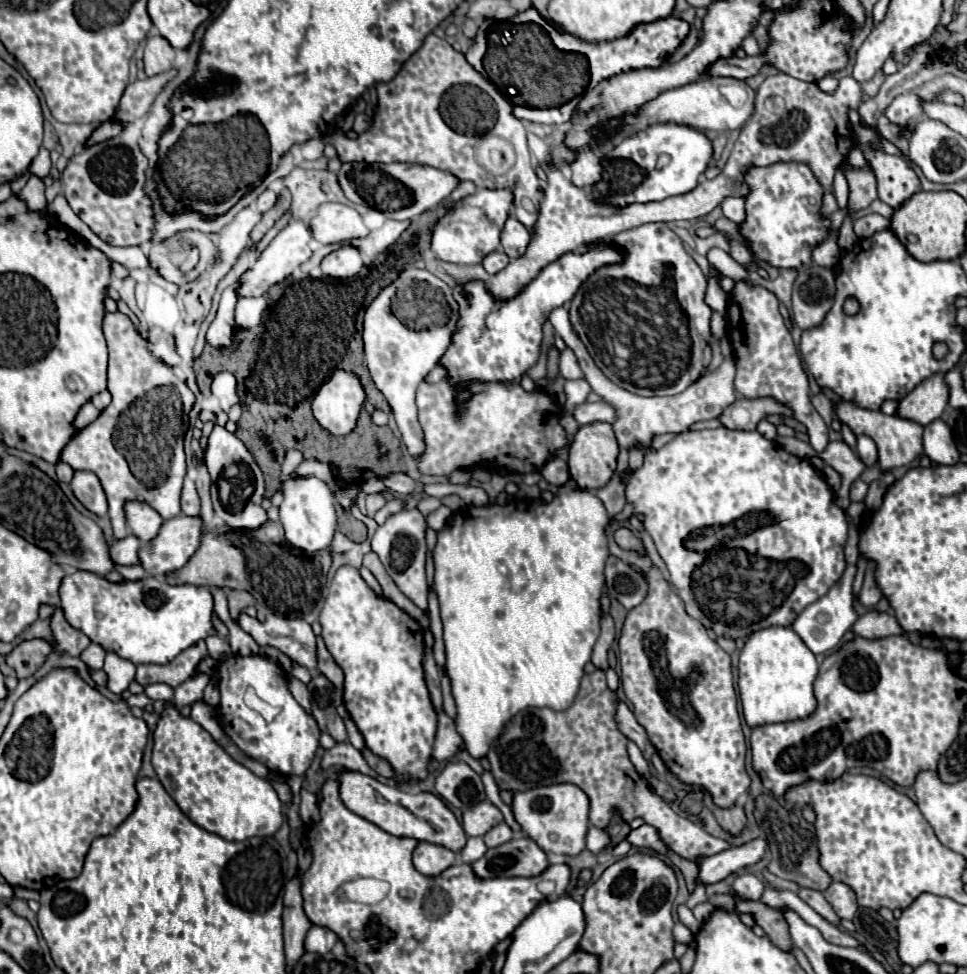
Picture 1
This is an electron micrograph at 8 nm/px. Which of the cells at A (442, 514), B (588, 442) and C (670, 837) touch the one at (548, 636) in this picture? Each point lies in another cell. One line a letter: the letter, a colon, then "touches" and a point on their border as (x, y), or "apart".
A: touches (446, 524)
B: touches (580, 487)
C: touches (537, 707)

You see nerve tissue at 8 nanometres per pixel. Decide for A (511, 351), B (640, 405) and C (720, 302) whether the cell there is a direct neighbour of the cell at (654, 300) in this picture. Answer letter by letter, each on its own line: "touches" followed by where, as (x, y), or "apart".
A: touches (600, 268)
B: touches (612, 380)
C: touches (705, 292)

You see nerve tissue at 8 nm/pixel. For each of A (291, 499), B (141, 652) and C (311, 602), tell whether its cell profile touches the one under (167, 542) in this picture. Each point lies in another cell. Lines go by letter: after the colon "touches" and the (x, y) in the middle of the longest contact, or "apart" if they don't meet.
A: apart
B: touches (156, 577)
C: touches (192, 555)

